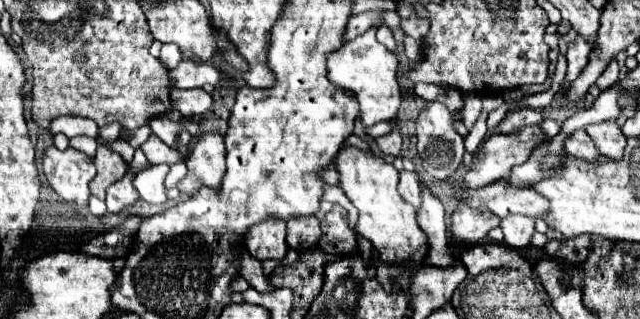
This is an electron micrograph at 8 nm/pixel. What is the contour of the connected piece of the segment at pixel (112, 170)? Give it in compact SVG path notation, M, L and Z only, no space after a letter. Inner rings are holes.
M98 145L98 151L96 151L96 157L94 157L94 165L98 169L96 177L90 181L90 191L104 199L104 193L106 193L106 187L116 183L124 173L126 173L126 163L120 161L118 153L106 149L104 145Z

